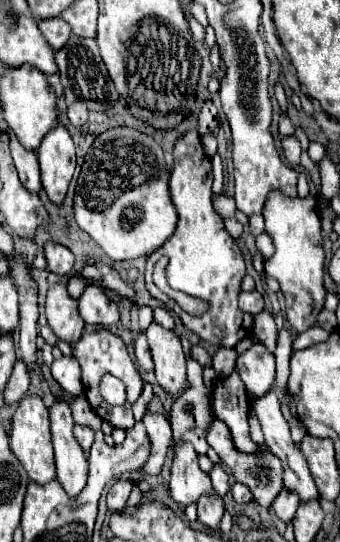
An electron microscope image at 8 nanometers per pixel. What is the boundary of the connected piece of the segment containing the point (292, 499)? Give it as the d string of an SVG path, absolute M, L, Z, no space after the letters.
M286 488L280 490L280 494L276 496L272 508L274 508L274 514L278 516L278 520L282 522L290 522L294 518L294 512L300 504L300 496L296 492L290 492Z

